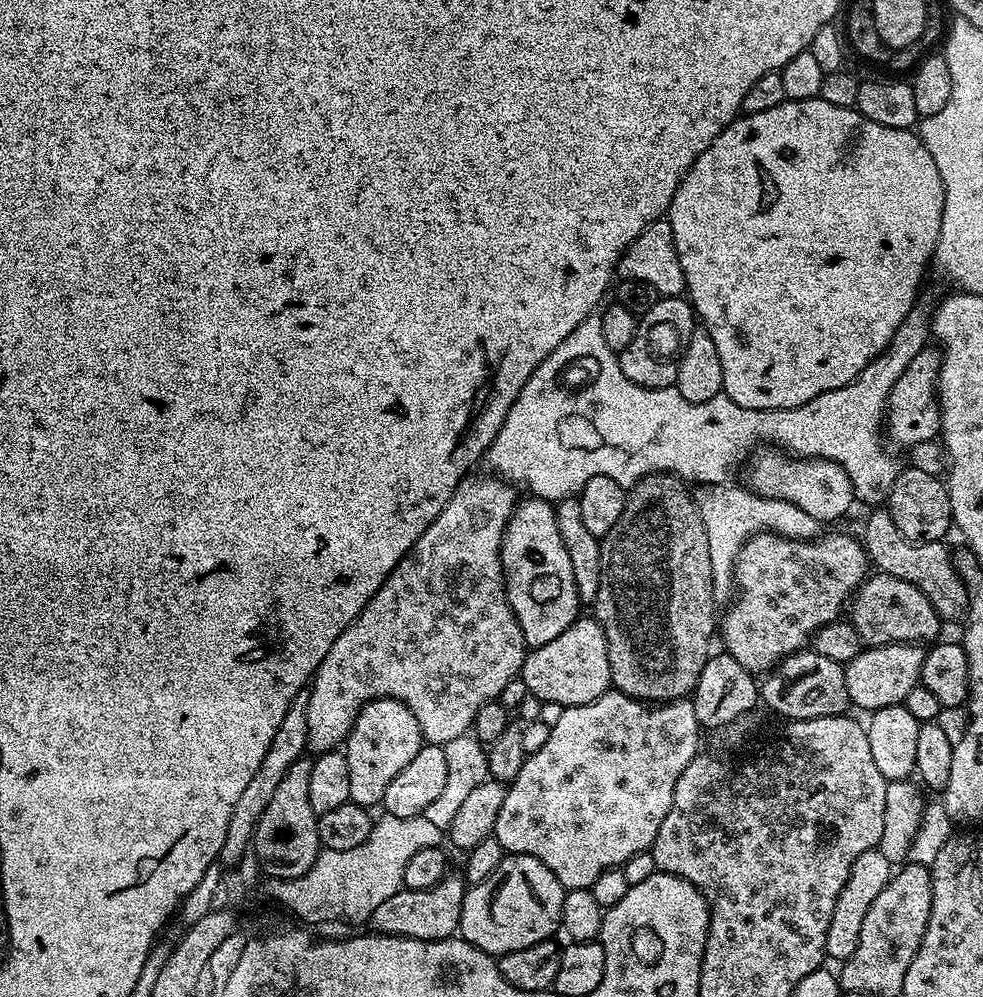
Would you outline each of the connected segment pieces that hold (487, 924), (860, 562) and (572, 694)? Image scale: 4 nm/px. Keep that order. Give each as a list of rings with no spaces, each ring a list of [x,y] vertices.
[[[505,855],[486,882],[473,884],[465,891],[459,935],[467,944],[474,945],[493,958],[505,956],[510,950],[534,946],[534,942],[551,940],[561,927],[565,893],[558,878],[554,878],[554,874],[550,874],[538,858]]]
[[[759,532],[742,546],[736,559],[734,595],[718,624],[718,632],[724,635],[723,651],[746,666],[753,674],[767,674],[788,656],[807,649],[816,631],[830,622],[841,619],[840,612],[849,607],[857,588],[870,572],[868,552],[859,539],[844,532],[832,532],[829,536],[817,535],[811,540],[791,540],[777,536],[775,532]]]
[[[577,618],[554,642],[531,649],[520,667],[519,679],[524,680],[528,692],[540,702],[558,702],[565,708],[573,708],[586,702],[594,702],[612,683],[610,654],[606,644],[604,627],[595,618]]]

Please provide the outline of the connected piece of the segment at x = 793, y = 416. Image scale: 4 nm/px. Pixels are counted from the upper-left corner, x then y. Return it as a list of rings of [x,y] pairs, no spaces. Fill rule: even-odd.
[[[913,310],[906,314],[902,326],[894,330],[894,338],[886,346],[878,358],[874,358],[853,380],[846,386],[838,390],[826,390],[826,394],[818,394],[810,402],[806,402],[797,408],[777,408],[767,412],[759,412],[753,408],[743,408],[738,406],[729,396],[723,394],[710,398],[710,402],[686,402],[682,394],[675,386],[670,388],[643,388],[626,378],[622,374],[622,366],[617,353],[612,351],[610,346],[606,346],[606,338],[602,338],[602,322],[599,315],[587,316],[574,330],[574,342],[584,342],[580,348],[582,350],[596,350],[596,356],[600,360],[610,360],[610,376],[612,380],[604,382],[604,390],[598,392],[598,396],[604,392],[606,396],[600,396],[604,402],[596,402],[596,416],[592,424],[592,454],[562,454],[558,448],[554,450],[548,446],[546,440],[542,440],[542,432],[534,430],[534,424],[528,422],[518,422],[518,408],[516,416],[511,416],[510,420],[502,422],[502,430],[494,438],[494,442],[488,447],[486,453],[486,464],[499,479],[507,480],[513,485],[521,486],[525,484],[529,488],[533,497],[549,502],[559,502],[575,497],[580,489],[590,482],[590,478],[605,476],[614,478],[624,489],[629,489],[636,484],[642,476],[649,476],[651,472],[671,472],[674,476],[679,476],[685,482],[693,482],[703,486],[706,484],[726,484],[733,479],[736,467],[740,463],[743,465],[757,451],[756,443],[761,440],[761,445],[776,446],[787,450],[801,458],[815,458],[817,460],[829,460],[842,470],[850,478],[854,486],[854,494],[859,503],[872,504],[868,506],[880,506],[887,501],[890,490],[896,481],[898,465],[888,457],[889,449],[882,439],[882,425],[884,424],[884,414],[886,405],[890,398],[890,390],[894,390],[894,382],[898,382],[898,377],[906,366],[910,366],[910,361],[918,355],[918,350],[922,350],[929,343],[930,329],[932,327],[931,315],[926,311],[919,312]]]

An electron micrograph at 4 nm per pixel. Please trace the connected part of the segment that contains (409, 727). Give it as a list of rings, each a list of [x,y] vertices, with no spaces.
[[[372,700],[358,714],[354,726],[348,731],[348,738],[342,745],[342,751],[346,758],[346,766],[350,769],[350,801],[360,804],[363,808],[371,809],[372,804],[379,805],[383,801],[386,789],[406,765],[418,754],[418,750],[424,747],[426,741],[422,730],[418,726],[418,718],[401,700]]]

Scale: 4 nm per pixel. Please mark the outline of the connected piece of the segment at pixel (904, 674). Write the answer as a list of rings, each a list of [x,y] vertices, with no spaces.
[[[882,644],[865,647],[850,663],[844,665],[849,701],[855,707],[857,704],[858,707],[865,708],[865,713],[868,714],[877,712],[879,708],[903,704],[907,692],[914,690],[914,686],[920,683],[924,654],[925,649],[920,644]]]

